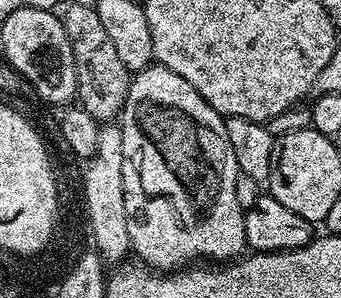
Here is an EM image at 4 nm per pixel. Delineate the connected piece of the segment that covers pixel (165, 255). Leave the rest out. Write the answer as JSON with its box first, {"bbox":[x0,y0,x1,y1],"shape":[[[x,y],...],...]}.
{"bbox":[120,62,247,271],"shape":[[[157,62],[133,73],[126,105],[120,113],[124,138],[124,214],[128,214],[128,238],[133,255],[151,270],[179,271],[195,262],[233,262],[247,251],[244,209],[236,202],[236,178],[240,175],[223,116],[180,74],[172,74]]]}

